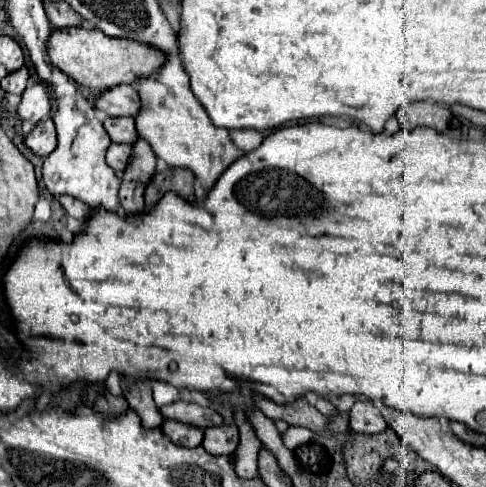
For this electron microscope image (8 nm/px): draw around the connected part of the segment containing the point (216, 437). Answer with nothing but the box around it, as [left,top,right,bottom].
[202,424,240,454]

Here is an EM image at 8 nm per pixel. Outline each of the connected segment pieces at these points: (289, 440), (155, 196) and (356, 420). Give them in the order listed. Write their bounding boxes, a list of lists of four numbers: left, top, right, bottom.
[[284,426,316,448],[146,170,196,210],[350,400,388,434]]

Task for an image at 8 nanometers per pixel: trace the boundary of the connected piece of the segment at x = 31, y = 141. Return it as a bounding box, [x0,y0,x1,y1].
[26,118,56,156]

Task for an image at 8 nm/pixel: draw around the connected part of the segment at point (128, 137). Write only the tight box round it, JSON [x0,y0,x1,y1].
[104,118,138,144]

